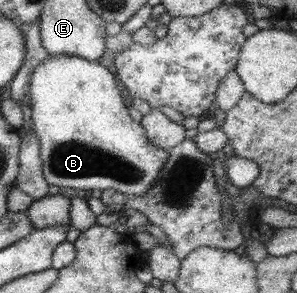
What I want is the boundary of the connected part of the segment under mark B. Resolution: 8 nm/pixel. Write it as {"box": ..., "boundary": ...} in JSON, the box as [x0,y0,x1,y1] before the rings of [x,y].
{"box":[27,55,168,195],"boundary":[[[49,55],[42,62],[38,63],[30,75],[28,84],[27,96],[29,99],[29,108],[31,110],[31,120],[34,132],[38,136],[39,142],[39,156],[41,158],[42,176],[46,179],[46,183],[53,184],[54,186],[62,186],[62,188],[74,188],[74,190],[106,190],[114,189],[116,192],[121,192],[126,195],[142,195],[148,191],[148,187],[152,187],[154,179],[158,177],[160,169],[168,159],[168,150],[162,150],[162,148],[156,148],[156,146],[150,145],[146,136],[144,136],[144,130],[140,124],[128,115],[127,108],[124,106],[124,100],[120,98],[120,92],[116,85],[114,76],[97,61],[84,60],[78,56],[68,55]]]}

